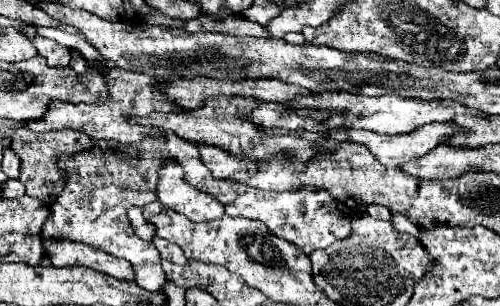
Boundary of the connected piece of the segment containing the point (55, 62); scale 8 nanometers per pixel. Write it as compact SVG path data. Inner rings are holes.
M36 38L34 40L38 54L44 56L48 60L48 66L68 66L68 60L72 60L72 50L66 46L60 46L54 40L46 40L46 38ZM44 44L44 48L40 48Z

